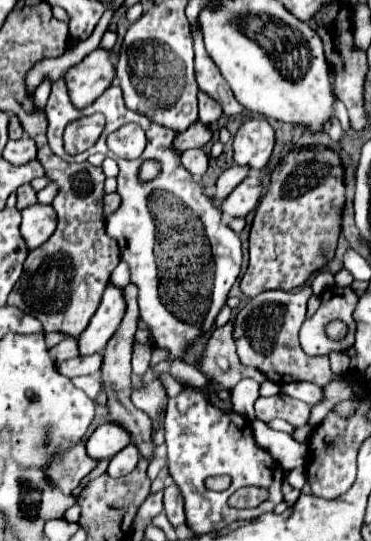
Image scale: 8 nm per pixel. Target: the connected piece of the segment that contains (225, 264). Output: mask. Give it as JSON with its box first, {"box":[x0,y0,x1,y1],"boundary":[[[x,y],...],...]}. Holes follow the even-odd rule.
{"box":[45,79,243,361],"boundary":[[[59,79],[53,83],[45,113],[49,119],[49,145],[53,153],[65,161],[71,161],[73,155],[67,155],[63,149],[63,129],[75,119],[93,113],[103,113],[107,119],[103,135],[89,151],[79,155],[81,161],[87,161],[87,157],[93,153],[113,157],[107,147],[107,135],[127,123],[139,123],[139,127],[145,131],[147,147],[139,161],[125,161],[115,157],[121,169],[117,175],[117,193],[121,195],[121,205],[115,213],[107,217],[105,231],[111,239],[119,243],[121,259],[129,265],[131,283],[139,289],[139,319],[151,331],[153,345],[169,351],[167,361],[181,359],[183,353],[203,333],[211,331],[215,317],[227,301],[229,289],[239,277],[243,263],[239,235],[227,225],[221,225],[221,211],[215,207],[215,203],[211,203],[209,197],[201,193],[201,185],[197,181],[191,181],[191,173],[179,163],[181,153],[171,147],[175,131],[167,131],[167,127],[159,127],[147,117],[129,111],[117,85],[105,89],[99,99],[95,99],[89,107],[75,109],[69,101],[63,79]],[[147,159],[157,159],[161,163],[157,181],[151,183],[139,181],[139,165]]]}

